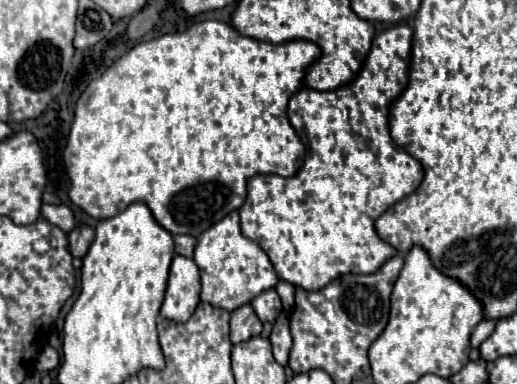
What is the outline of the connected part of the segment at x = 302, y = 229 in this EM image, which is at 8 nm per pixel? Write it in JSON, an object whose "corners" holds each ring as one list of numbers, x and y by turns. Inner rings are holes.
{"corners":[[408,25,384,29,376,33,360,73,350,83,332,91,302,87,290,99,290,125,308,145,304,165,290,179,280,179,276,175,254,175,248,181,248,195,240,207,242,235,266,251,280,281,306,291,318,291,344,273,374,273,386,259,396,255,396,251,376,235,374,219,396,201,414,193,424,177,422,165,412,155,400,153,400,147,392,141,388,131,388,109,408,83,410,45,412,29]]}

